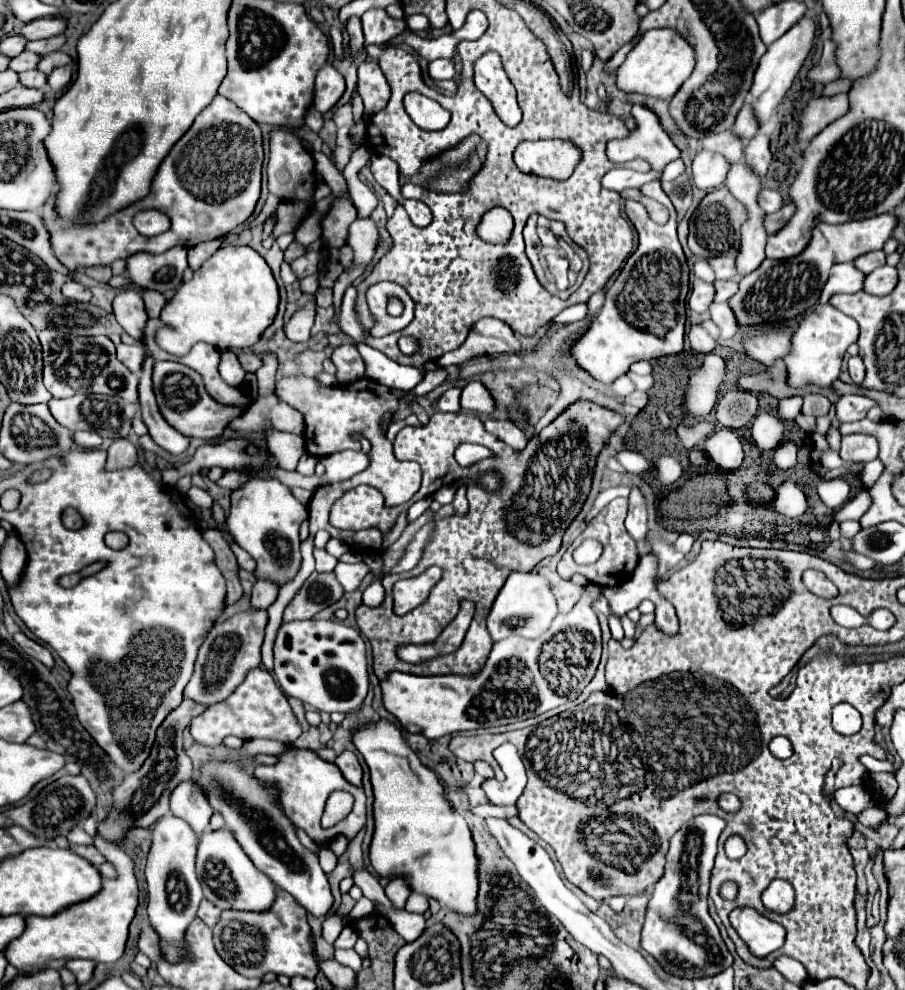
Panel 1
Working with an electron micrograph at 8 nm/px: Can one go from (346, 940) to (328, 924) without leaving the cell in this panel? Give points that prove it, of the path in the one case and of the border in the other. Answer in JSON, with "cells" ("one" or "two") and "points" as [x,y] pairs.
{"cells":"two","points":[[334,945],[334,942],[337,940],[337,937],[339,937],[339,935],[341,934],[341,931],[344,929],[344,926]]}

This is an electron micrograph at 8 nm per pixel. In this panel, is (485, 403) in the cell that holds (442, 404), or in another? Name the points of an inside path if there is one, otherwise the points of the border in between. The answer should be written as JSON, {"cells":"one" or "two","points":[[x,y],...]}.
{"cells":"two","points":[[461,385],[462,393],[460,396],[460,406],[462,407],[463,411]]}

